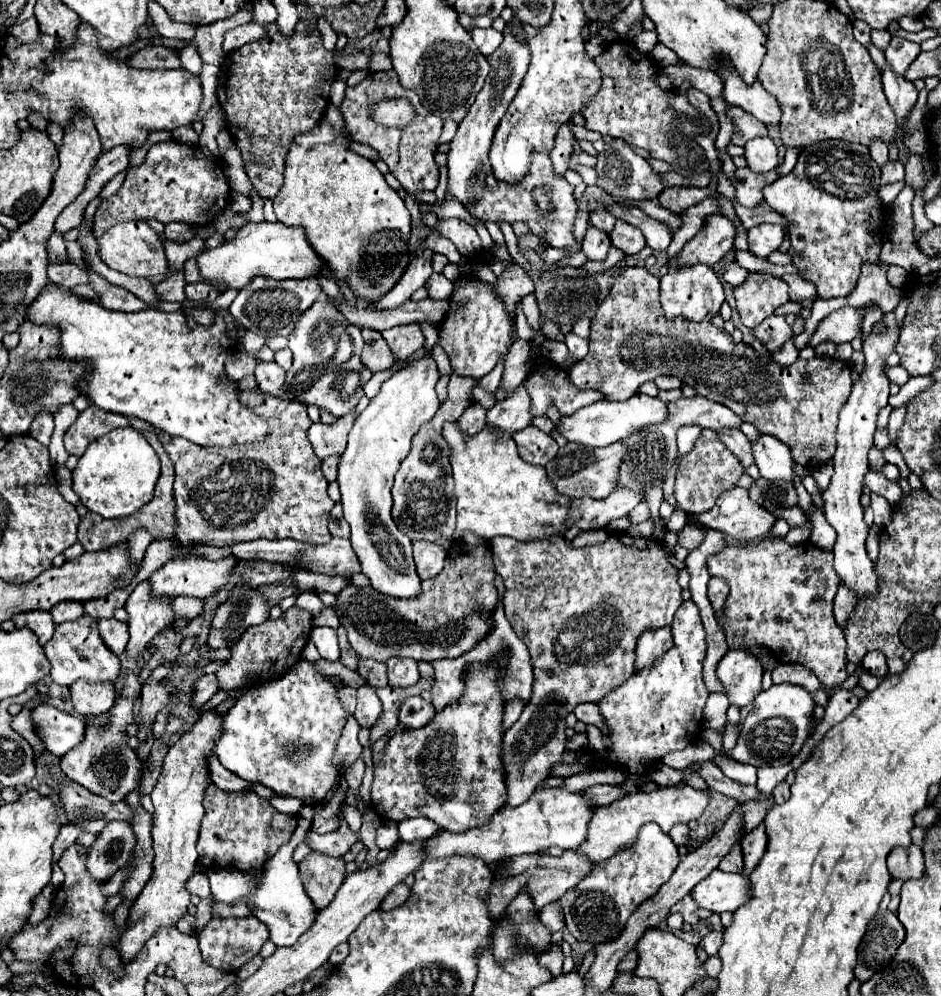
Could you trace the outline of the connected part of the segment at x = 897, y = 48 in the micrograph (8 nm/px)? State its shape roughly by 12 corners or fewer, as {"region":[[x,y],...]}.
{"region":[[892,37],[886,61],[904,75],[918,57],[920,45]]}

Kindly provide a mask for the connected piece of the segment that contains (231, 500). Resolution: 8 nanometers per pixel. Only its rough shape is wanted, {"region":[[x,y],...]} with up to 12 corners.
{"region":[[242,391],[262,443],[174,461],[176,539],[332,539],[304,403]]}

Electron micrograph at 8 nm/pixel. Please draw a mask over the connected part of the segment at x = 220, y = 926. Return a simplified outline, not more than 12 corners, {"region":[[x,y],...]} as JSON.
{"region":[[254,915],[210,919],[202,959],[236,971],[258,955],[268,927]]}

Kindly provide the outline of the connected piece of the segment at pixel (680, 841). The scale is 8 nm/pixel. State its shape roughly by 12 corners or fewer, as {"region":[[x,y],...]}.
{"region":[[674,825],[668,835],[678,847],[688,845],[690,829]]}

